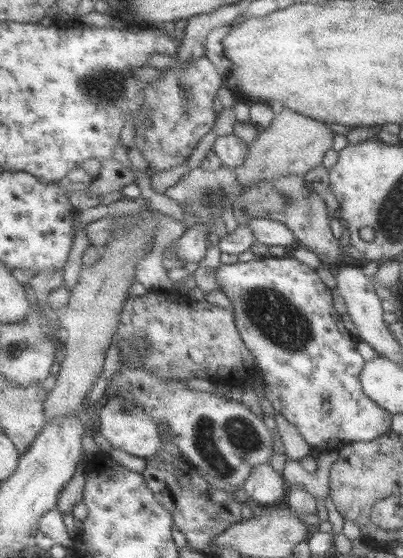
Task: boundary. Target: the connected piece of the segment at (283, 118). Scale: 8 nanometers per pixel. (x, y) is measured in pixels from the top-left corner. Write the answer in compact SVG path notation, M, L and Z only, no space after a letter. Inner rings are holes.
M279 107L276 120L270 125L270 128L261 131L260 136L249 146L250 152L244 166L238 167L237 177L243 188L251 188L259 182L265 180L278 180L284 176L304 176L312 172L314 168L322 166L322 160L326 158L328 150L334 148L334 132L328 125L328 122L321 121L308 115L302 114L290 107Z

